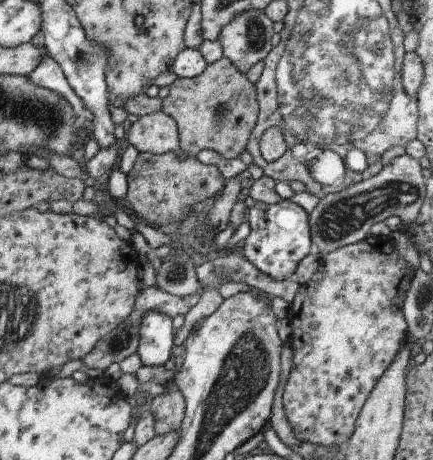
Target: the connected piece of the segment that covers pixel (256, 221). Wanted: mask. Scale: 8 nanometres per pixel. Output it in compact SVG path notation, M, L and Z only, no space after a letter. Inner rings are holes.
M289 199L267 204L256 201L256 204L247 210L250 234L243 240L242 254L245 258L274 280L291 279L296 272L300 261L314 251L311 243L311 229L308 214L302 206Z

